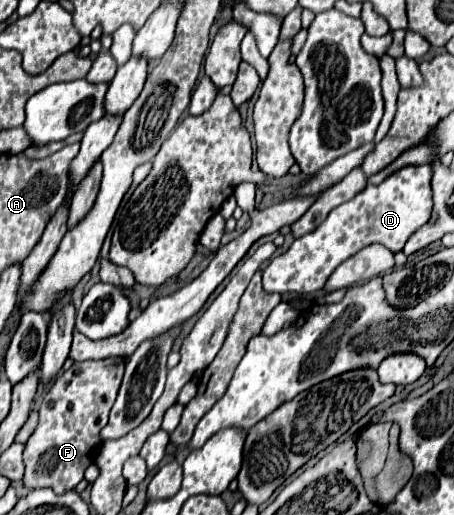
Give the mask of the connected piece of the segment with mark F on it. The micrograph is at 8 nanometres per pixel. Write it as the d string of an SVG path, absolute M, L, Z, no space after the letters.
M122 357L74 363L68 371L54 377L40 409L38 425L24 443L24 475L22 485L28 489L52 489L56 495L72 491L100 449L100 429L108 423L108 413L116 401L124 373Z

